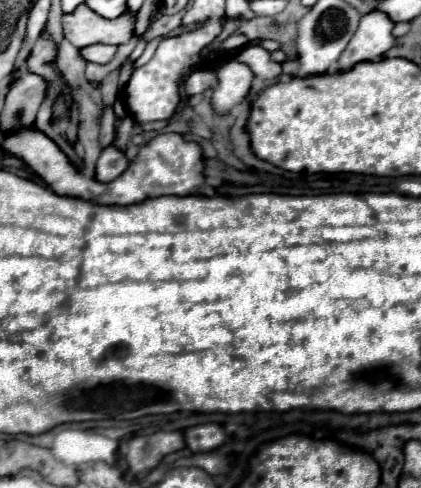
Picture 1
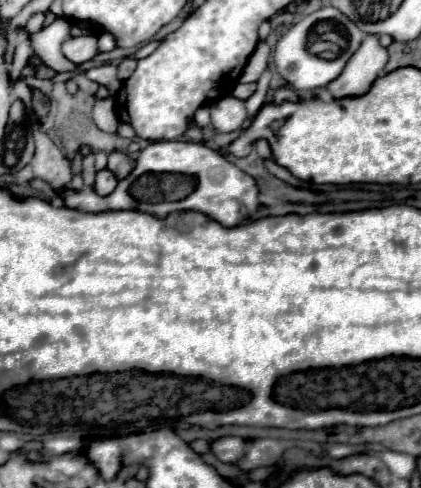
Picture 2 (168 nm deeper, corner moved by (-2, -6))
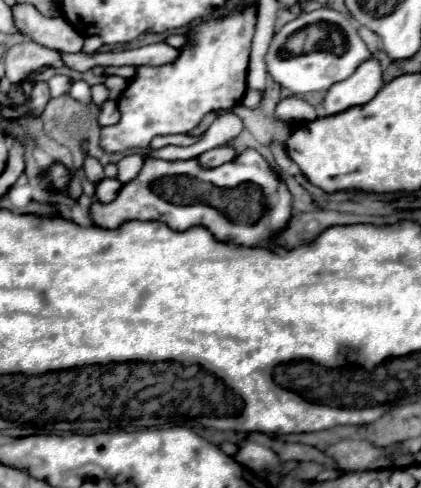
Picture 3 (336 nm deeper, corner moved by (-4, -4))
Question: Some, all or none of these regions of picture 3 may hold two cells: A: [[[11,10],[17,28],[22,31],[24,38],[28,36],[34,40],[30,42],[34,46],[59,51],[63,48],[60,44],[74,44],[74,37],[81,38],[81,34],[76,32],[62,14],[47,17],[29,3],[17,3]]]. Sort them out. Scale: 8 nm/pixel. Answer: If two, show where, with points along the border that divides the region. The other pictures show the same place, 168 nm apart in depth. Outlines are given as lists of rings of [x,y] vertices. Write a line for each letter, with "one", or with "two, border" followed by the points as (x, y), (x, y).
A: one

